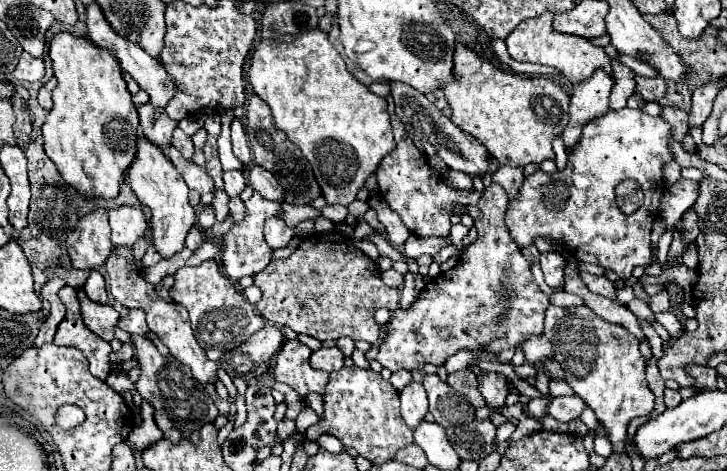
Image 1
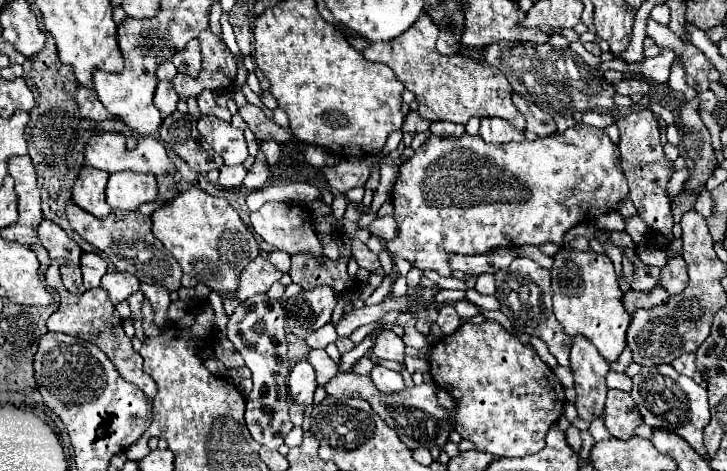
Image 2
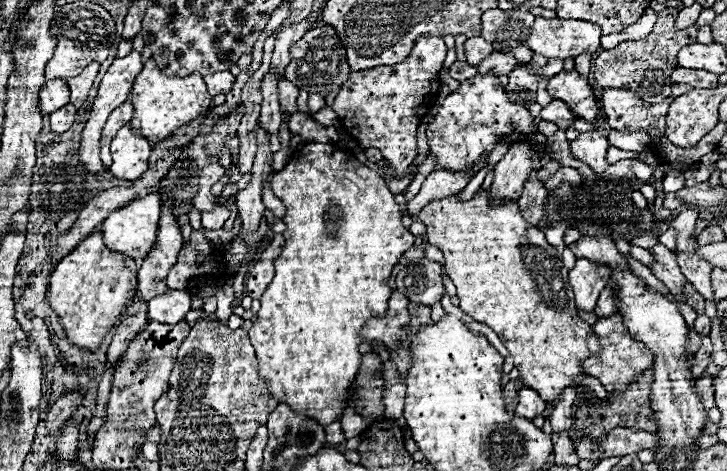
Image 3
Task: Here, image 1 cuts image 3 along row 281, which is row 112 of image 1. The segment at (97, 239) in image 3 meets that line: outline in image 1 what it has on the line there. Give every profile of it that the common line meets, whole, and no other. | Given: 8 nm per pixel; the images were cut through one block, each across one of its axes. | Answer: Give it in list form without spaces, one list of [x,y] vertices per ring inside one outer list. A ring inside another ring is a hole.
[[[58,32],[48,50],[58,86],[52,92],[54,108],[44,126],[44,150],[62,178],[86,196],[116,198],[126,168],[136,154],[138,112],[122,76],[116,54],[94,46],[92,40]]]

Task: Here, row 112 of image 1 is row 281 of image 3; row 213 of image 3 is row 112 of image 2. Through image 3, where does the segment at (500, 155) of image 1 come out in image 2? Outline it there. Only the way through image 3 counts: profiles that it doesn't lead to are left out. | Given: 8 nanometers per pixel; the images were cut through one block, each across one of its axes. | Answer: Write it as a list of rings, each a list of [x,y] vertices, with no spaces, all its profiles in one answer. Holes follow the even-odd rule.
[[[422,12],[420,18],[404,34],[388,42],[372,42],[362,54],[370,62],[382,62],[390,66],[396,78],[416,94],[416,100],[420,102],[418,106],[420,116],[432,122],[448,120],[448,122],[466,124],[472,116],[476,118],[498,116],[508,120],[518,130],[524,130],[524,116],[512,104],[510,98],[512,88],[504,78],[504,74],[490,64],[478,62],[462,54],[460,56],[440,54],[436,50],[438,34],[440,30],[436,28],[430,14]]]

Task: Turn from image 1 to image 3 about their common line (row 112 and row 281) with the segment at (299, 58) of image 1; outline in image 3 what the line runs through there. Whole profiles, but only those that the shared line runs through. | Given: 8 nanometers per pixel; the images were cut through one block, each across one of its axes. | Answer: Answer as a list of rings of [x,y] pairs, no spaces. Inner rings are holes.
[[[306,144],[280,172],[276,172],[272,176],[272,190],[274,194],[284,202],[286,206],[286,216],[284,216],[284,224],[288,226],[284,230],[284,248],[282,254],[276,258],[276,274],[274,280],[268,284],[266,292],[262,294],[260,302],[262,308],[258,312],[258,320],[254,322],[254,326],[248,330],[252,344],[256,346],[256,356],[260,360],[260,374],[266,380],[266,388],[268,392],[278,400],[278,402],[288,402],[288,406],[292,406],[298,414],[304,414],[316,422],[320,422],[322,426],[338,422],[344,414],[346,402],[344,398],[348,398],[348,386],[354,382],[358,370],[360,370],[360,360],[362,360],[362,352],[358,350],[358,346],[364,342],[364,338],[360,336],[364,324],[368,322],[368,318],[374,316],[384,316],[388,310],[388,298],[392,294],[392,288],[388,286],[388,278],[392,268],[396,266],[396,262],[400,260],[400,256],[410,250],[414,246],[414,236],[402,226],[402,212],[400,212],[400,204],[396,202],[396,196],[386,188],[384,178],[370,170],[368,166],[362,166],[354,156],[348,156],[344,152],[334,150],[334,146],[324,146],[324,144]]]

